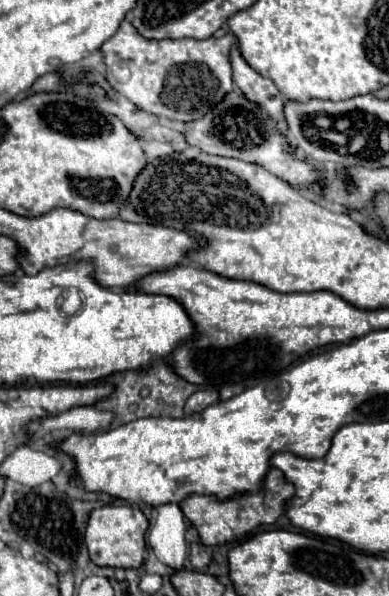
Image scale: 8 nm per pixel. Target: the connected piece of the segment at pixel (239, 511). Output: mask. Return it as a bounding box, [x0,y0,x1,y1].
[181,469,293,545]

